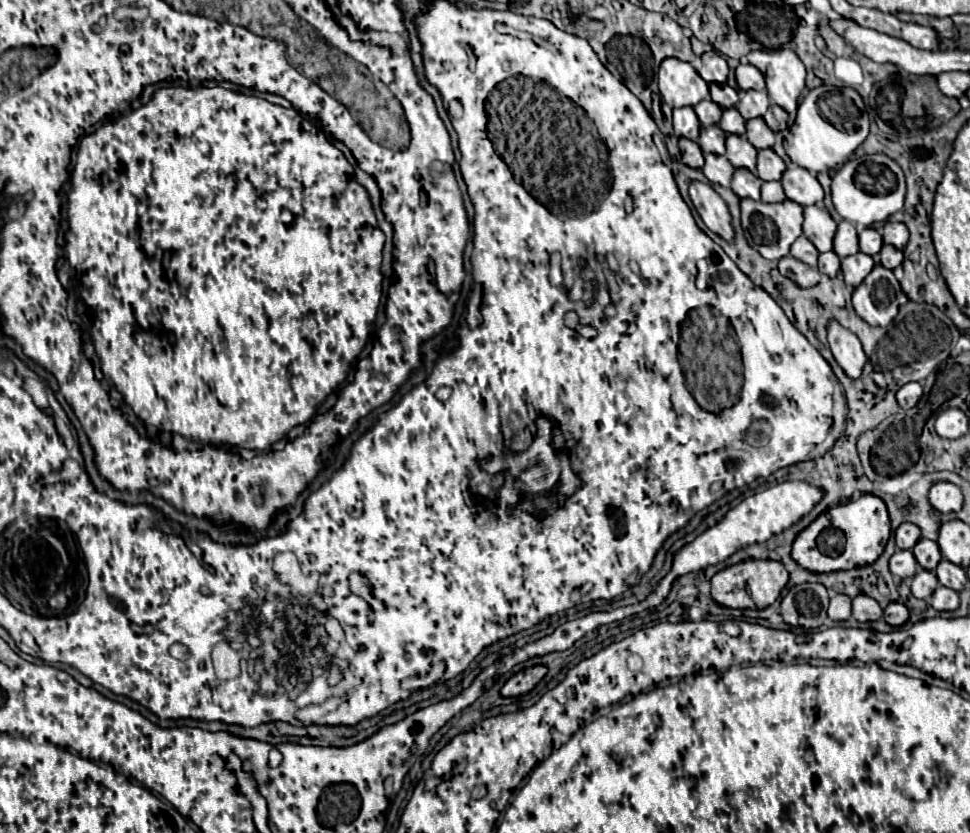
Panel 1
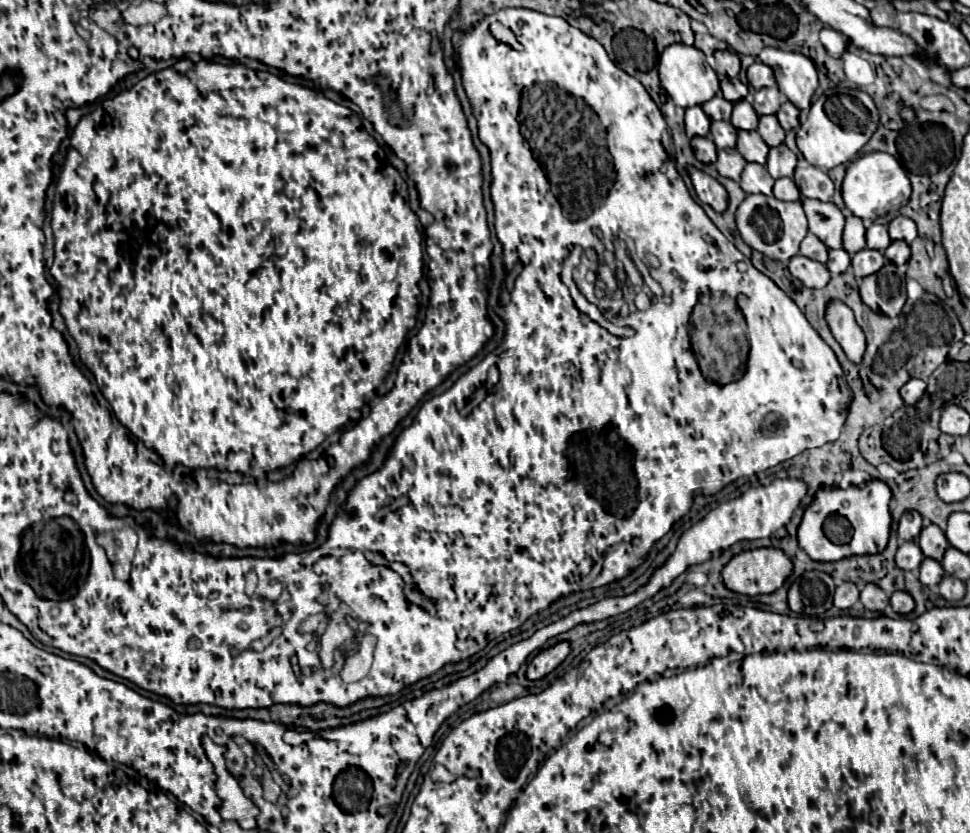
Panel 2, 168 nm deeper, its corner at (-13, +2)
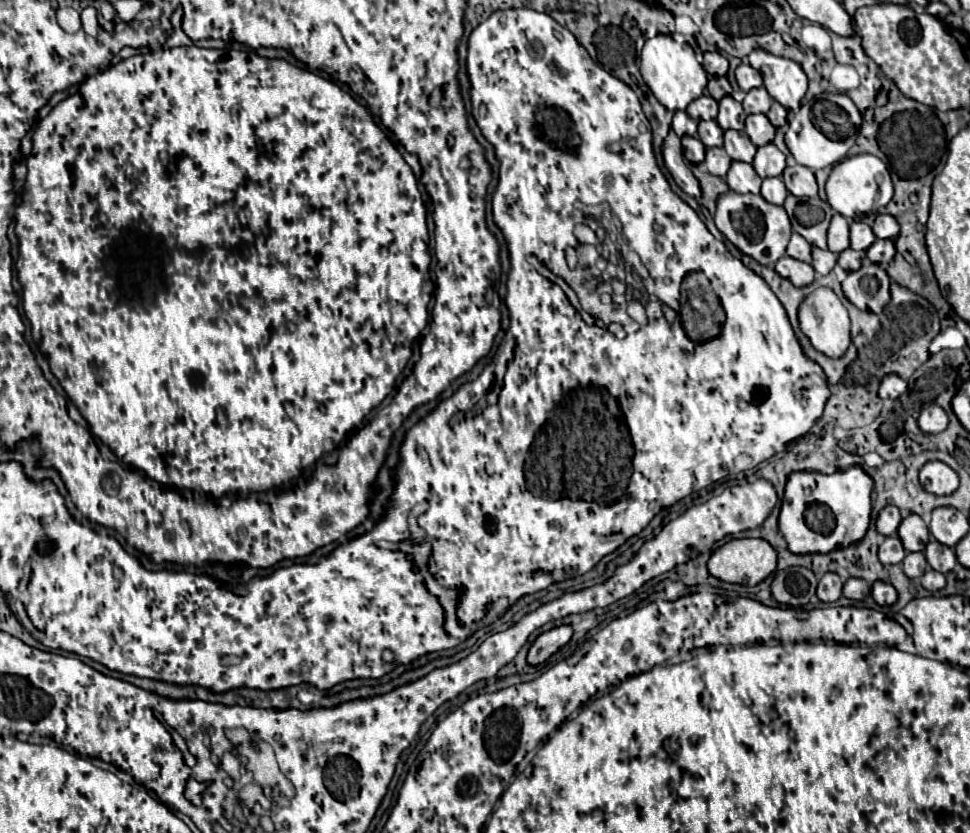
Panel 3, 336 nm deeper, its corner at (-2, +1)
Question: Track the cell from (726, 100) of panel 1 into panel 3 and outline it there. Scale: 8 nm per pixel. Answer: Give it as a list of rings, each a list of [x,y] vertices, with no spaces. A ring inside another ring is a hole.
[[[723,76],[723,78],[713,78],[707,86],[709,94],[715,98],[715,100],[721,100],[723,96],[729,96],[731,94],[731,86],[729,86],[729,80]]]

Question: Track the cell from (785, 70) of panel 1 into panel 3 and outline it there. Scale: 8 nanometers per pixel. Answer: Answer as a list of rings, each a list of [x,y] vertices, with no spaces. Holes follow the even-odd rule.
[[[761,48],[753,50],[747,58],[749,64],[761,72],[769,96],[787,110],[797,112],[801,98],[807,92],[807,76],[801,66],[793,60],[773,56]]]

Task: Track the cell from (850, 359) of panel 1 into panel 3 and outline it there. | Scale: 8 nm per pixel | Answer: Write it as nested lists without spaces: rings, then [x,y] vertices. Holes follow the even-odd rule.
[[[817,288],[815,292],[811,292],[801,302],[801,306],[799,306],[799,328],[809,338],[811,346],[829,358],[841,358],[851,344],[847,310],[831,288]]]

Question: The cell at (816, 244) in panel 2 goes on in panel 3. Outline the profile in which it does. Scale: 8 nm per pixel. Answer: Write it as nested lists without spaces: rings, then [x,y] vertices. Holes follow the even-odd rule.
[[[793,232],[789,244],[787,244],[787,256],[795,258],[795,260],[803,260],[803,262],[811,262],[811,244],[799,236],[797,232]]]

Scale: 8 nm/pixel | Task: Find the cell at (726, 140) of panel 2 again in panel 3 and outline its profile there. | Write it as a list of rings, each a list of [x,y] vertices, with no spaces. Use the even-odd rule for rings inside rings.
[[[701,120],[698,123],[697,132],[699,140],[707,146],[707,148],[713,148],[713,146],[723,146],[723,130],[721,126],[717,124],[716,120]]]

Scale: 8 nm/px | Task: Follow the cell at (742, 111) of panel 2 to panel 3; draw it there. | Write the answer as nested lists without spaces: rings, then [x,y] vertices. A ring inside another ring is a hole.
[[[723,96],[719,100],[719,114],[717,114],[717,124],[723,130],[743,130],[745,128],[745,118],[747,114],[743,112],[743,106],[739,102],[735,102],[731,96]]]

